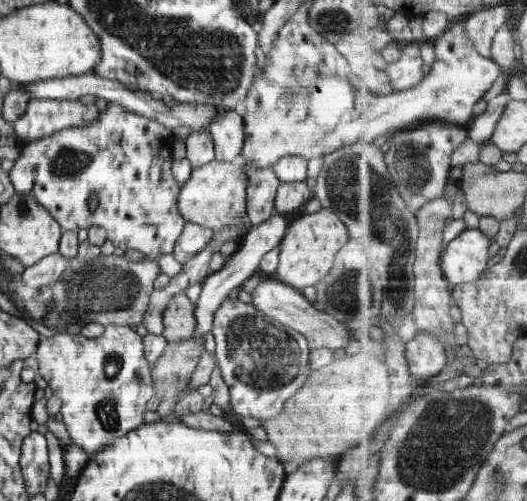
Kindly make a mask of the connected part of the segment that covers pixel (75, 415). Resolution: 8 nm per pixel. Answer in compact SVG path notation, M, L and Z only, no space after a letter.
M113 323L105 325L104 332L96 338L85 337L78 332L54 333L53 337L41 337L39 340L36 351L38 374L53 390L53 395L62 401L60 412L71 437L70 442L85 449L90 456L144 424L145 406L156 394L144 347L142 336L136 331Z

